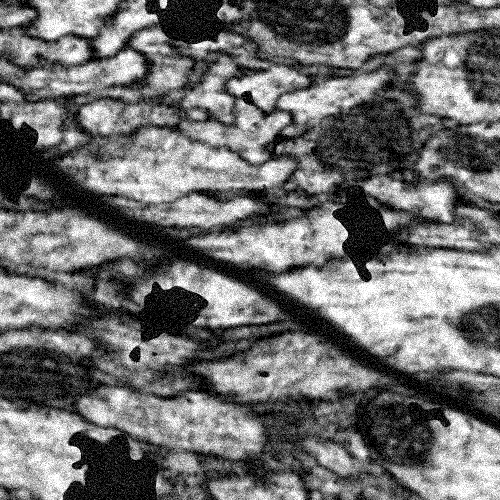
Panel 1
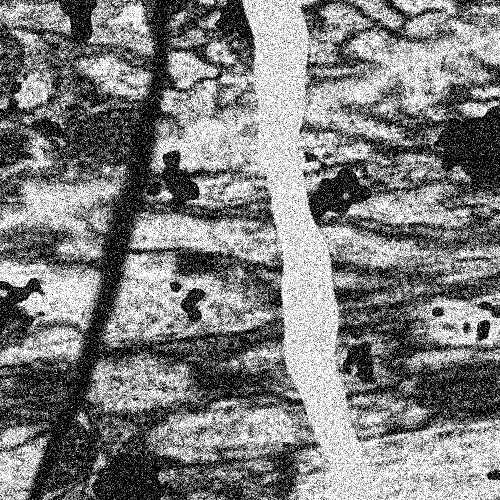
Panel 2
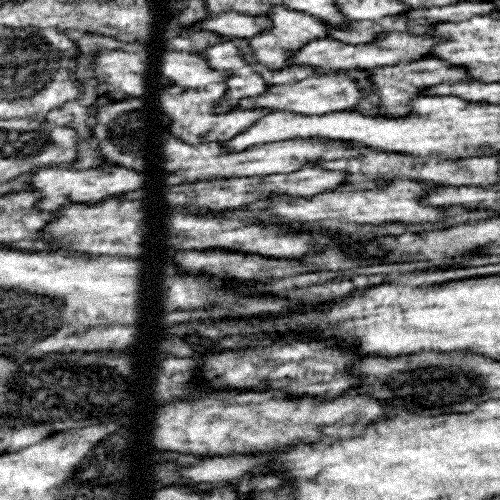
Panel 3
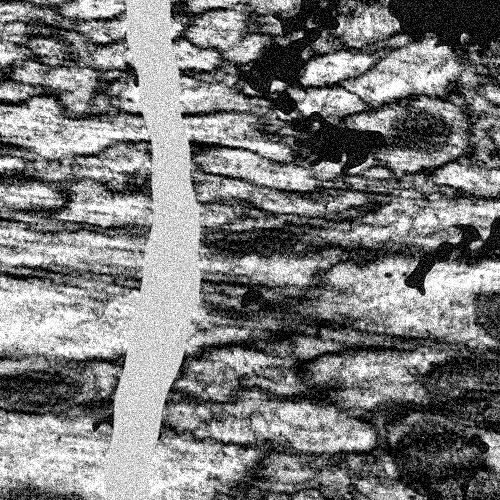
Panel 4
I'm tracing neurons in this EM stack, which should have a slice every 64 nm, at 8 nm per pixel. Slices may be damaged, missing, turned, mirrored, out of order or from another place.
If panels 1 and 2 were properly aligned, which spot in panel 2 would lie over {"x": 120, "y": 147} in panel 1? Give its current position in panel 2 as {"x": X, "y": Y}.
{"x": 351, "y": 117}

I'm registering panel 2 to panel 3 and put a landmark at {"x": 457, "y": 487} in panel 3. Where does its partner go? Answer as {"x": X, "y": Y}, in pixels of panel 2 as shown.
{"x": 486, "y": 486}

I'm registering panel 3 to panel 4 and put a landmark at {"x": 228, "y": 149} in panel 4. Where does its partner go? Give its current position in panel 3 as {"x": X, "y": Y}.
{"x": 265, "y": 146}

